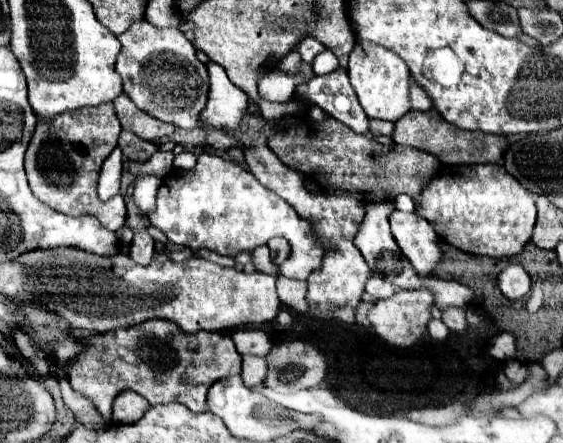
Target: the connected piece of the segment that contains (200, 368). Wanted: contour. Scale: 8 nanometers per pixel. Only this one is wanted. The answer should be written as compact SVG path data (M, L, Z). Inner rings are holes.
M145 321L129 329L115 329L85 339L85 351L69 367L69 381L77 393L95 405L105 425L109 425L113 401L123 391L135 391L151 405L177 401L191 411L201 413L207 409L205 397L209 387L215 381L237 373L241 373L241 355L229 335L207 331L187 335L175 323ZM141 347L149 347L147 361L141 355Z

